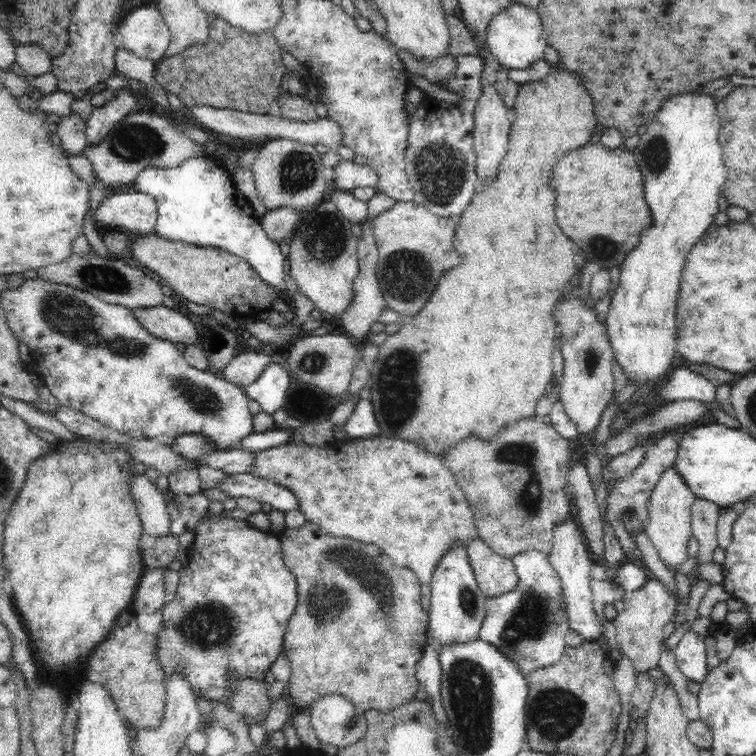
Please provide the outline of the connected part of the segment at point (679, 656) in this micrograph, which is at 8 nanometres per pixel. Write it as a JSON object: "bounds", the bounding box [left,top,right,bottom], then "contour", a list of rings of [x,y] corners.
{"bounds":[673,628,709,684],"contour":[[[690,628],[683,634],[673,651],[677,660],[677,666],[688,681],[692,680],[702,684],[709,673],[706,668],[705,636],[698,635]]]}

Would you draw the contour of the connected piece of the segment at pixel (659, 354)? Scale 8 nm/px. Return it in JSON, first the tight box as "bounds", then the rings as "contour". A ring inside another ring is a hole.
{"bounds":[605,91,727,388],"contour":[[[688,91],[687,93],[674,93],[670,95],[660,107],[660,110],[655,114],[655,117],[647,123],[647,131],[643,134],[632,153],[634,155],[636,163],[642,170],[642,176],[644,176],[644,192],[646,192],[646,202],[652,210],[652,216],[654,216],[654,228],[648,228],[644,230],[644,234],[640,236],[640,244],[626,256],[626,260],[620,265],[620,281],[614,294],[611,297],[611,303],[609,305],[609,311],[607,318],[605,319],[605,327],[607,328],[607,335],[613,350],[613,358],[615,358],[618,364],[622,367],[630,381],[639,382],[638,388],[643,384],[652,384],[656,386],[660,381],[664,380],[674,368],[674,360],[678,357],[676,354],[677,344],[677,298],[679,295],[679,286],[681,276],[684,270],[685,260],[688,251],[698,242],[708,230],[714,227],[714,215],[719,213],[718,198],[721,195],[722,185],[727,179],[727,170],[723,165],[723,150],[719,143],[719,130],[721,127],[720,116],[716,112],[717,102],[714,100],[714,95],[700,94],[698,91]]]}

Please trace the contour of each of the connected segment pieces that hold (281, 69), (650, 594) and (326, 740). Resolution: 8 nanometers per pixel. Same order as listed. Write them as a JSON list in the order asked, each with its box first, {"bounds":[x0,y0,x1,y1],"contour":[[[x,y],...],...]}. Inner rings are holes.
[{"bounds":[155,13,287,115],"contour":[[[208,13],[207,19],[209,35],[205,43],[192,43],[182,52],[162,58],[156,64],[155,80],[162,90],[176,94],[185,108],[208,105],[266,115],[282,93],[280,83],[287,74],[273,31],[246,32],[214,13]]]},{"bounds":[613,572,679,720],"contour":[[[652,572],[646,574],[646,584],[642,588],[623,596],[625,607],[613,620],[616,629],[616,640],[620,643],[623,653],[632,660],[637,672],[637,682],[631,694],[630,704],[638,713],[638,719],[645,720],[647,710],[656,691],[657,684],[650,681],[648,670],[658,666],[660,649],[665,642],[662,628],[670,622],[675,610],[679,608],[678,597],[668,593],[666,586],[660,583]]]},{"bounds":[308,695,366,751],"contour":[[[341,695],[316,698],[308,709],[314,733],[327,751],[356,744],[366,734],[365,712]]]}]

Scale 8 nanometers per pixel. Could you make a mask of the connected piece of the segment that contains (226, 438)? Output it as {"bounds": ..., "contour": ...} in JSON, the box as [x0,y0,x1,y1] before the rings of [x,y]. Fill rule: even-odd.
{"bounds":[1,275,253,451],"contour":[[[33,275],[32,278],[26,278],[18,288],[1,292],[1,305],[6,311],[6,320],[8,326],[12,329],[13,335],[18,341],[26,343],[28,348],[30,348],[30,354],[33,358],[32,366],[39,368],[45,380],[46,387],[48,387],[50,393],[58,399],[58,403],[61,407],[69,407],[100,422],[103,426],[108,426],[136,439],[160,438],[163,435],[164,437],[167,436],[176,440],[186,434],[202,435],[214,445],[214,451],[228,451],[238,448],[242,438],[253,434],[253,415],[249,410],[249,398],[248,395],[240,389],[240,386],[226,381],[220,374],[216,374],[211,369],[202,371],[190,366],[183,354],[178,352],[174,343],[156,338],[147,330],[144,330],[144,327],[136,320],[131,309],[125,306],[104,302],[89,292],[84,292],[83,290],[78,290],[73,286],[65,284],[48,282],[35,275]]]}

